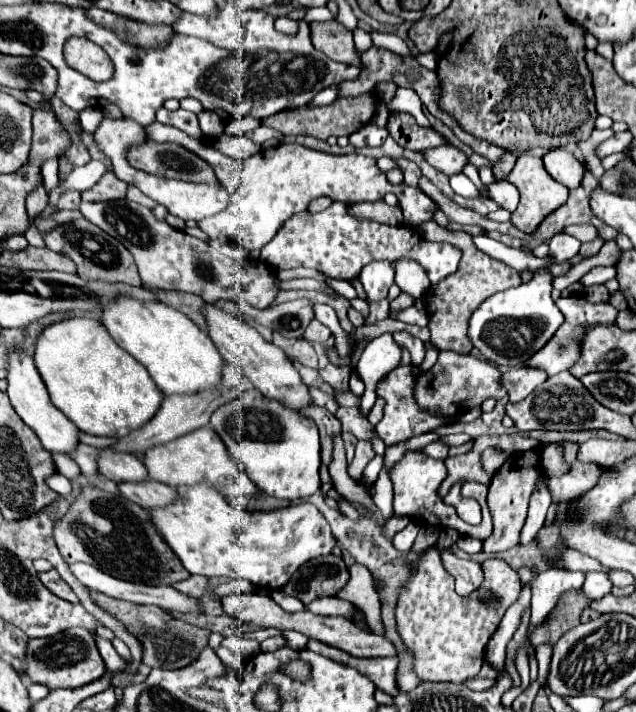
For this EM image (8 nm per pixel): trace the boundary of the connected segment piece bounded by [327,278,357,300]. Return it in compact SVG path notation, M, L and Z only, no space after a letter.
M330 278L327 280L327 284L334 291L336 291L340 295L344 296L348 300L352 300L357 297L356 290L347 281L341 281L341 280L336 280L336 279Z

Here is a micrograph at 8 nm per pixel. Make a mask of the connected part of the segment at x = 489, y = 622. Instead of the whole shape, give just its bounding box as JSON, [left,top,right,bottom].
[394,545,522,683]

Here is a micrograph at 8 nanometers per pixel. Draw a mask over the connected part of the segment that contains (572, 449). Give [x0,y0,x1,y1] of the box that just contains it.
[548,443,600,509]

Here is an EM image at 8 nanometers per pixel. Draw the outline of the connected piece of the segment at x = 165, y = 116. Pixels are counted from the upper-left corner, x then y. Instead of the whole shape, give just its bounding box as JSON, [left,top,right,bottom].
[158,109,200,137]

